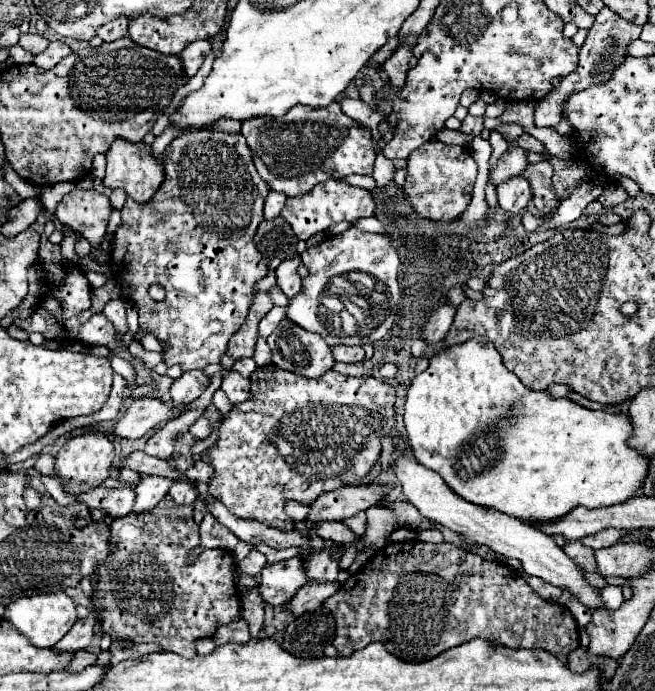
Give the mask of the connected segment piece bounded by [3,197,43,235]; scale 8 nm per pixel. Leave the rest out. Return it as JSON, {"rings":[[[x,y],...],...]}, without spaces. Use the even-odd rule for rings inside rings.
{"rings":[[[29,197],[23,199],[13,211],[11,217],[7,221],[7,225],[3,227],[3,235],[17,235],[21,229],[27,229],[31,223],[35,223],[37,215],[43,209],[43,201],[41,197]]]}

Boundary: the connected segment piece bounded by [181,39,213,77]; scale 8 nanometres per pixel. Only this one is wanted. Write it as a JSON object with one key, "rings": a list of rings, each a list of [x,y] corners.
{"rings":[[[199,39],[199,41],[193,41],[183,53],[181,53],[181,61],[185,61],[185,71],[189,73],[189,77],[193,77],[199,67],[203,65],[205,61],[205,55],[211,51],[211,41],[207,39]]]}

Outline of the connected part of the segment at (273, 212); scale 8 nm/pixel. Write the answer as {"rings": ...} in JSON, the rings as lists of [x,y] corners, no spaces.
{"rings":[[[271,191],[267,195],[267,201],[265,201],[265,219],[275,219],[281,213],[281,209],[283,209],[285,199],[287,199],[285,195]]]}

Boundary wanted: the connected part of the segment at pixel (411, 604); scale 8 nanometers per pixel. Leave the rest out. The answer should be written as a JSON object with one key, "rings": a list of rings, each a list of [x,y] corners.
{"rings":[[[389,543],[357,571],[353,573],[341,589],[323,603],[325,609],[335,617],[335,641],[339,655],[349,655],[363,649],[371,641],[381,641],[389,653],[403,661],[425,661],[441,651],[461,645],[473,637],[485,637],[489,641],[523,647],[523,649],[549,649],[557,657],[567,657],[579,647],[577,621],[565,605],[541,599],[521,577],[517,569],[505,563],[487,561],[479,555],[457,549],[451,543]]]}

